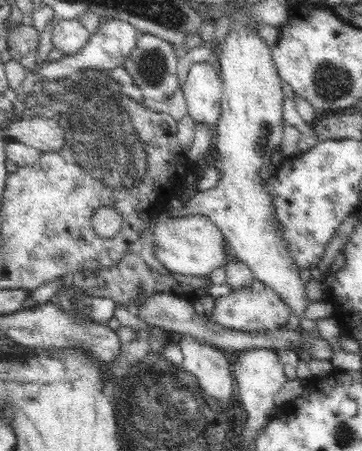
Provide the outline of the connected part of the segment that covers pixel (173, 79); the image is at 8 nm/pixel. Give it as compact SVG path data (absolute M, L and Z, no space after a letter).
M149 33L137 35L136 47L125 59L123 67L132 78L132 82L139 88L142 94L143 104L152 106L152 102L167 102L178 88L177 60L180 54L175 47L163 39L159 39Z

